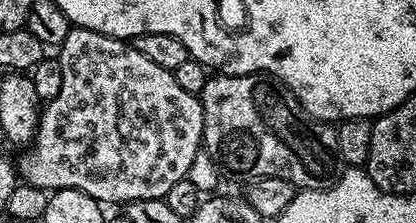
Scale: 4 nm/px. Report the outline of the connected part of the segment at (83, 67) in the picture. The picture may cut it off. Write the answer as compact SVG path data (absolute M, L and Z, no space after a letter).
M73 26L70 27L67 38L59 46L59 52L61 52L59 53L59 59L61 61L61 65L63 66L63 86L59 86L59 94L55 94L55 98L51 98L50 100L48 100L44 107L42 107L41 121L39 122L39 126L37 127L37 133L35 134L33 143L28 145L28 147L26 147L24 151L22 151L25 153L22 154L21 160L18 159L16 161L17 171L19 173L20 179L24 181L24 183L30 184L31 186L39 186L40 188L44 188L46 190L74 188L75 190L79 190L83 194L87 194L91 198L95 198L105 206L108 206L108 204L118 204L118 206L124 206L126 204L130 204L132 200L166 199L168 191L171 190L172 186L180 180L186 179L188 171L191 170L191 162L194 161L197 153L200 153L202 151L203 141L201 139L201 135L203 134L203 106L201 105L200 99L198 99L198 97L196 96L192 96L191 94L187 94L187 90L183 90L183 86L179 86L179 82L175 82L175 78L173 77L172 72L163 70L163 66L155 66L155 62L151 62L150 60L148 60L144 54L139 54L139 50L135 50L132 43L123 40L117 40L114 36L104 36L103 34L99 34L95 30L87 30L86 28Z

